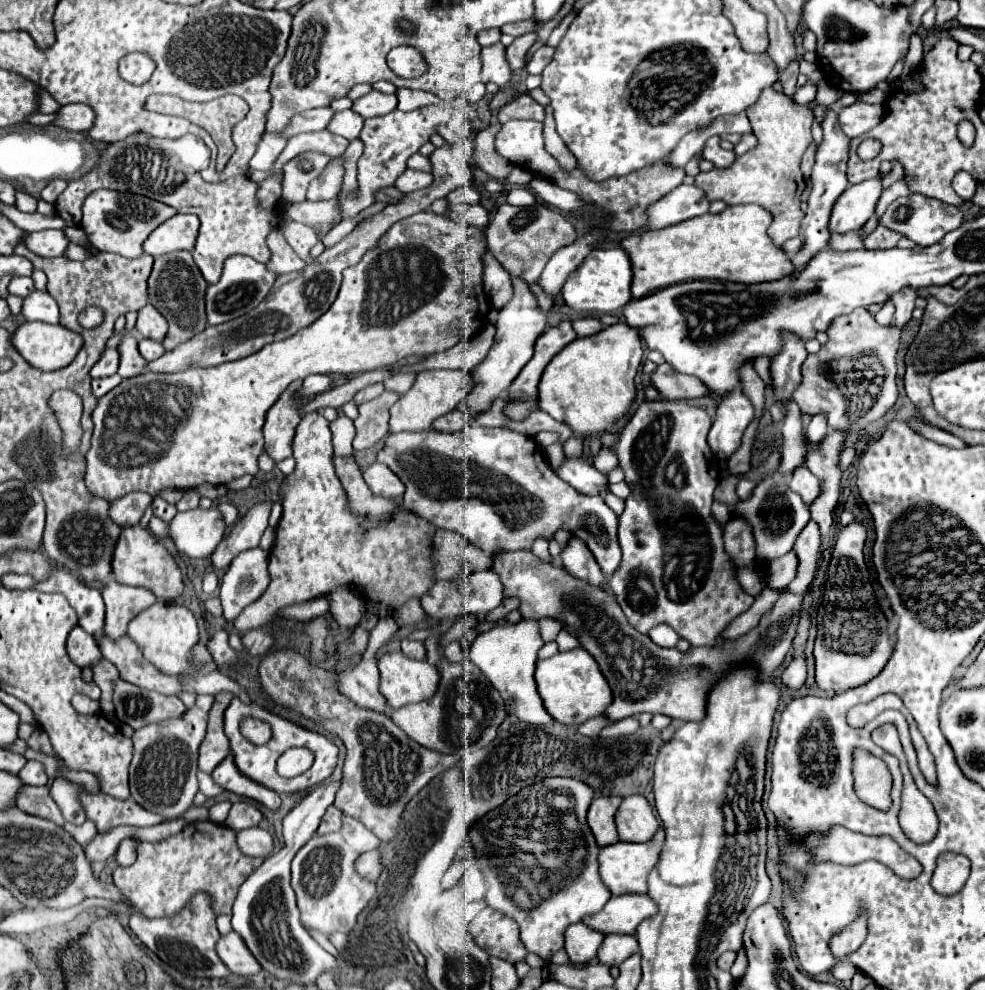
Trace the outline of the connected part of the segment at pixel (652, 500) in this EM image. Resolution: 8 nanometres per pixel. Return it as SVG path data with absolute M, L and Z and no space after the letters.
M644 401L618 433L618 441L612 447L632 493L620 515L618 539L622 563L610 579L610 591L616 595L616 601L634 629L648 633L652 627L666 623L686 639L690 647L714 647L726 625L754 601L754 597L742 591L736 567L724 551L724 527L712 517L712 493L720 481L720 465L706 441L710 425L712 419L704 409L686 405L684 401Z

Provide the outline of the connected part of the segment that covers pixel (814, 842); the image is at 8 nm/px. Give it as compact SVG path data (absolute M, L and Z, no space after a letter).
M832 827L832 831L828 831L828 835L810 835L808 845L812 847L812 853L816 859L832 859L834 863L840 863L840 865L852 865L852 863L860 863L866 859L876 859L876 861L888 865L898 877L914 879L920 875L920 863L912 855L908 855L904 849L900 849L892 837L884 837L884 835L866 837L860 833L852 833L844 827Z

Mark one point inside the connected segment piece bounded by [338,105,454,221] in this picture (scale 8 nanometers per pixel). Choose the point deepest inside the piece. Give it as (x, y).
(389, 140)

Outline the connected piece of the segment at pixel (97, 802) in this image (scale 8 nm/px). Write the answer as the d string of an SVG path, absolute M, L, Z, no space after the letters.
M96 793L96 795L80 795L80 801L86 809L88 819L96 821L99 833L105 833L120 825L132 825L132 827L152 827L160 825L164 821L170 821L164 815L156 815L144 807L140 807L136 801L126 799L114 799L106 793Z

